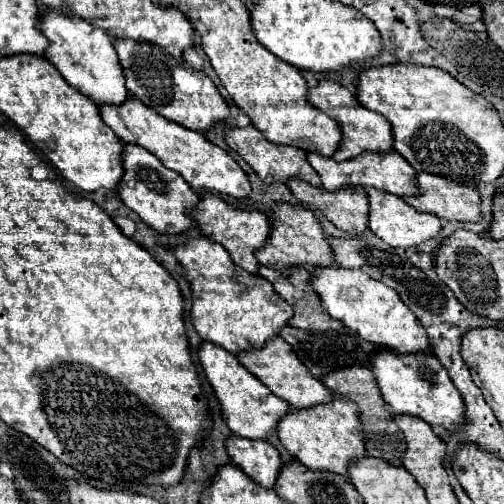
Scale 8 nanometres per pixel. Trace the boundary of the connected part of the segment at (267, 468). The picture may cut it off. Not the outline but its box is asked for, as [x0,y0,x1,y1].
[226,435,282,489]

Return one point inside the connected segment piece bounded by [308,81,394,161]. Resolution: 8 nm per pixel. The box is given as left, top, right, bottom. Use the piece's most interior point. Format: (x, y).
(362, 130)

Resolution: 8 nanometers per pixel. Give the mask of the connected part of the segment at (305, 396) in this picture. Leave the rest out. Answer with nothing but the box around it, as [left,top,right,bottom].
[238,337,332,409]

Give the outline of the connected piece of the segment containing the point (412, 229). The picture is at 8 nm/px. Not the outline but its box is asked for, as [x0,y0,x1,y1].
[366,189,442,247]

